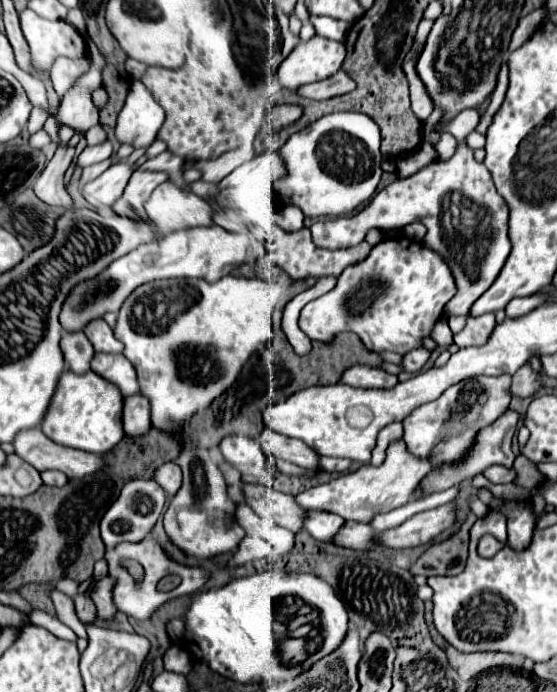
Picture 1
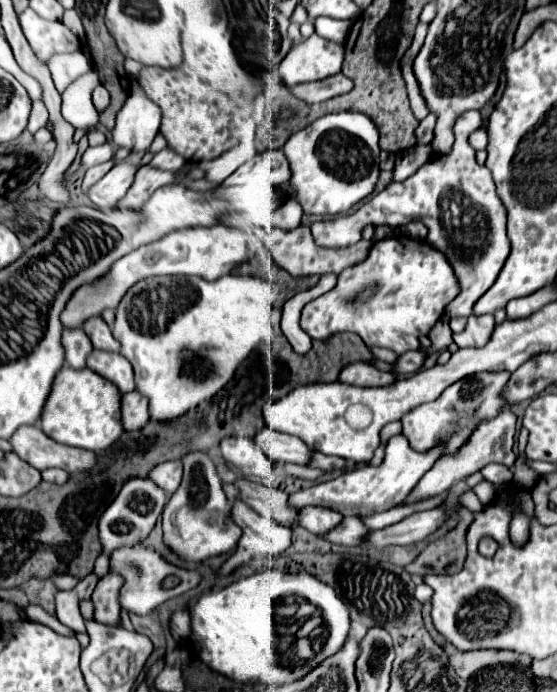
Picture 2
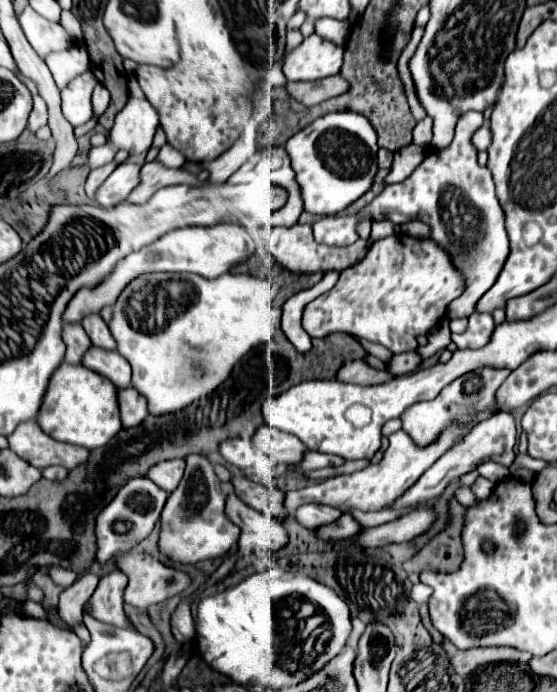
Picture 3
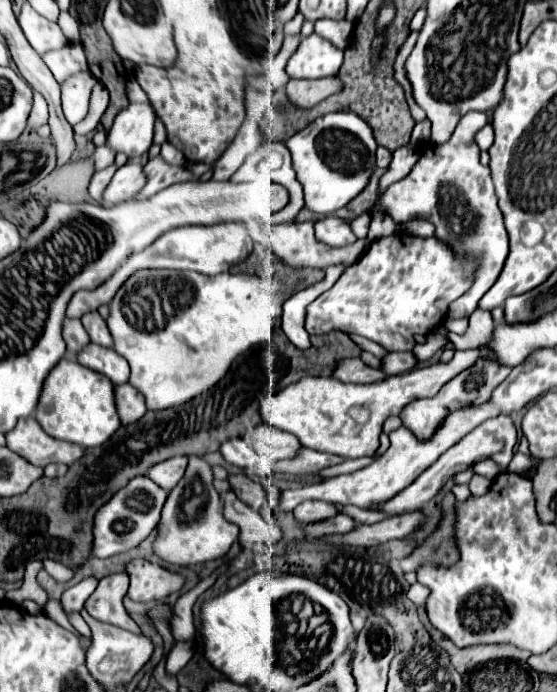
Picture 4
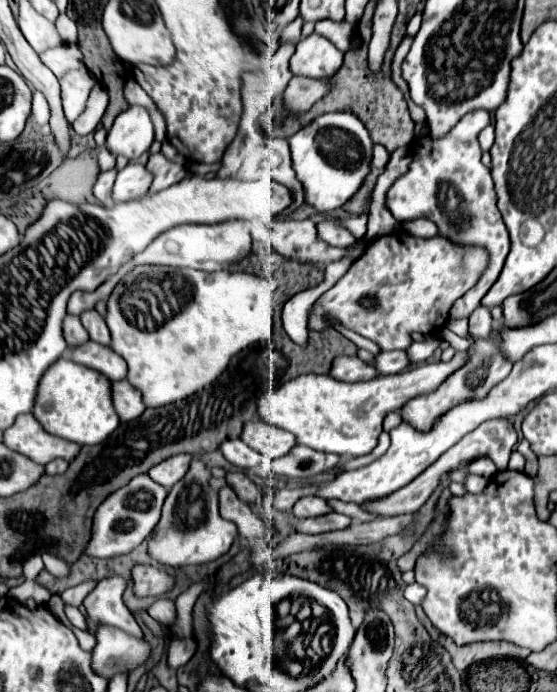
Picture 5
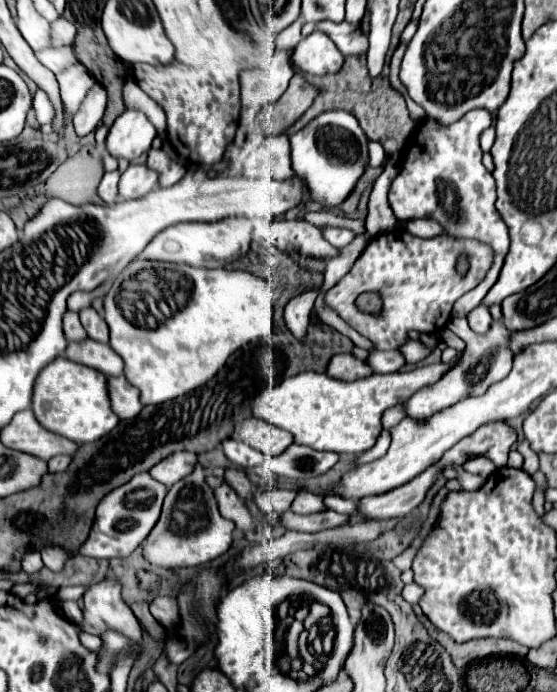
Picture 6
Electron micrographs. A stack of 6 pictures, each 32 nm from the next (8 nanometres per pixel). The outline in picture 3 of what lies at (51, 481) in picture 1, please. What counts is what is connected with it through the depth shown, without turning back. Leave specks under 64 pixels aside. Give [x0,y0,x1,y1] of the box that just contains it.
[42,466,68,482]

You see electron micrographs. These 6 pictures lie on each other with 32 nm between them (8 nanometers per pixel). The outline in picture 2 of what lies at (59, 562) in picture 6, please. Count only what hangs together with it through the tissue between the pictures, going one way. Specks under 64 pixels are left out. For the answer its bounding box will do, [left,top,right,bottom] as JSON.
[52,574,78,590]

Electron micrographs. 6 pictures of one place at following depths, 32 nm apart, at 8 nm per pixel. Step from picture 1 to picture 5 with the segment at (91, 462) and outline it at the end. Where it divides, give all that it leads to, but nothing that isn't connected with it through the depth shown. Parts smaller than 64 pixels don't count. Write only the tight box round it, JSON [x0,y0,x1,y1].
[4,414,80,466]

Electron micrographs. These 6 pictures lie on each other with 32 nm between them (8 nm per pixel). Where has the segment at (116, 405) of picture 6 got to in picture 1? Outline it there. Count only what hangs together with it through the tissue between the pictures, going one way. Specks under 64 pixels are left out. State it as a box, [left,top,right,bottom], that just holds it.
[124,394,150,436]

